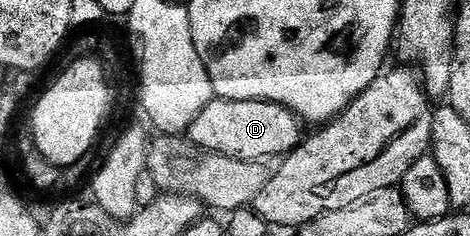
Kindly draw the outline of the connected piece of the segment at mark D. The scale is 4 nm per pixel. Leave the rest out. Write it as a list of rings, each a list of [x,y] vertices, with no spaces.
[[[215,99],[190,124],[188,140],[193,145],[241,161],[285,158],[304,139],[303,122],[282,105],[271,101],[223,101]]]

